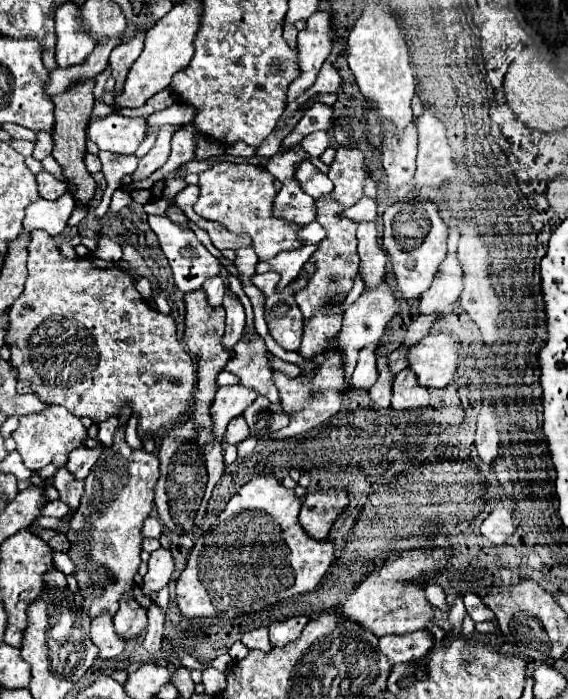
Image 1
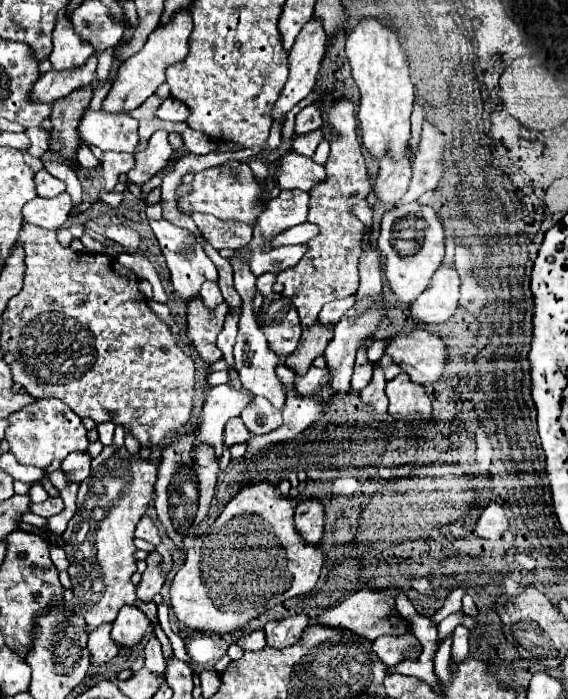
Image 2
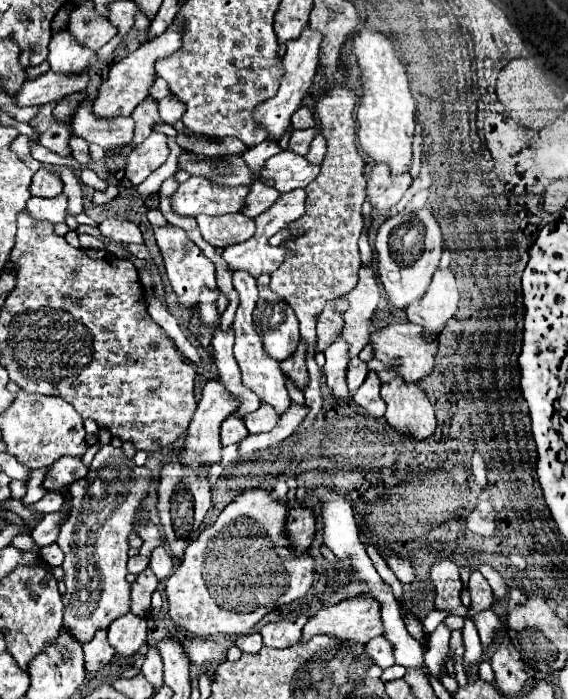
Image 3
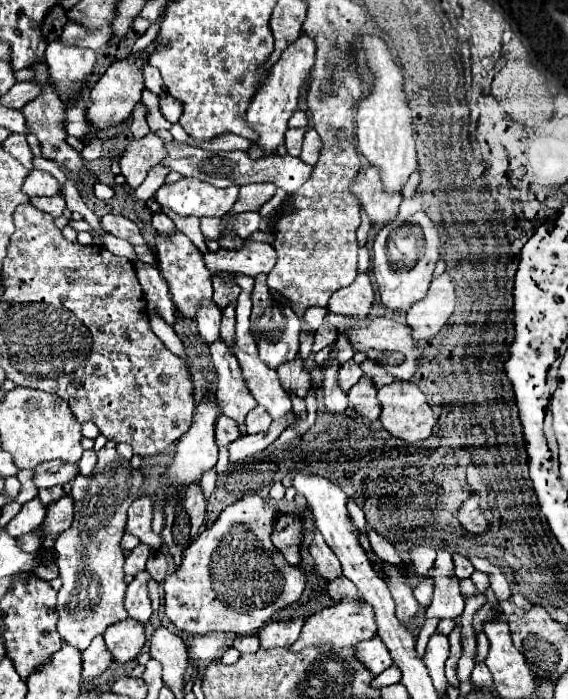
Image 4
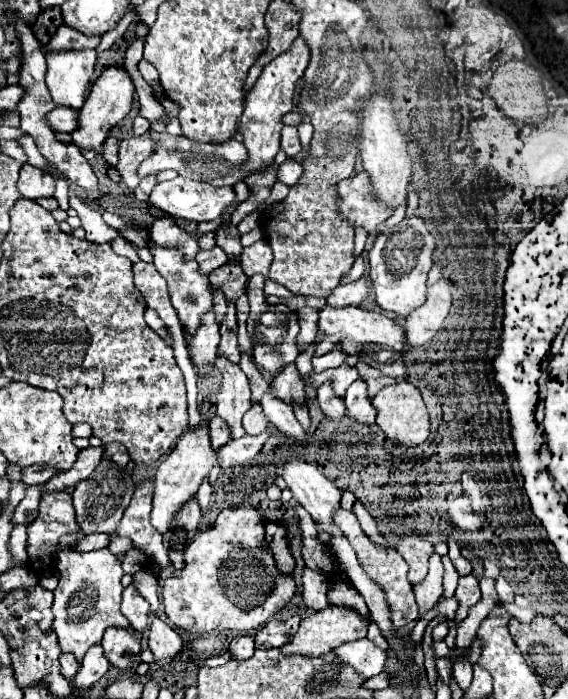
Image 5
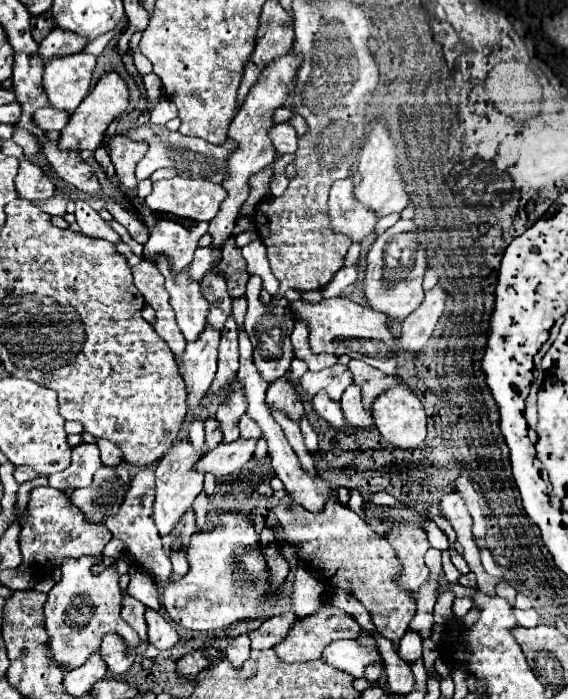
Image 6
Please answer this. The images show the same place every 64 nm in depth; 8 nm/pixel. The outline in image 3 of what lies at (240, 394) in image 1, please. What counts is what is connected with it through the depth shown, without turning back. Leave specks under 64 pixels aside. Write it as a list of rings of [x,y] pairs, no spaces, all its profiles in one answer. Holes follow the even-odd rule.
[[[208,382],[202,394],[202,400],[198,404],[198,410],[190,422],[188,428],[188,436],[184,438],[184,446],[182,446],[182,454],[184,454],[184,466],[198,470],[204,464],[216,464],[220,460],[220,452],[222,452],[222,442],[220,442],[220,424],[230,418],[232,414],[236,414],[236,410],[240,408],[240,400],[232,398],[232,394],[228,394],[228,390],[220,384],[220,382]]]

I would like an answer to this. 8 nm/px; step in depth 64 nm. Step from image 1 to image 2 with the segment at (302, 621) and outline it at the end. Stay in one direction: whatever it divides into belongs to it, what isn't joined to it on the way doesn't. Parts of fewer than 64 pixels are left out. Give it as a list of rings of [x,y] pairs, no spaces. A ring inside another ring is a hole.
[[[298,614],[296,618],[284,618],[284,620],[268,622],[264,626],[268,646],[286,648],[286,646],[296,644],[306,626],[308,626],[308,616],[304,616],[304,614]]]

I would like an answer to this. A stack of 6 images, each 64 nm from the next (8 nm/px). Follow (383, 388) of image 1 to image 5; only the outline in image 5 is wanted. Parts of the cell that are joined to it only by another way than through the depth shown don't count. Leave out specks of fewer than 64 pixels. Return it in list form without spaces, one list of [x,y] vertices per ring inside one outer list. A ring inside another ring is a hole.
[[[358,378],[348,390],[346,390],[346,396],[344,396],[344,402],[346,402],[346,408],[348,408],[348,414],[360,422],[366,422],[366,424],[374,424],[376,420],[376,408],[372,406],[370,402],[370,396],[368,396],[368,386],[362,378]]]

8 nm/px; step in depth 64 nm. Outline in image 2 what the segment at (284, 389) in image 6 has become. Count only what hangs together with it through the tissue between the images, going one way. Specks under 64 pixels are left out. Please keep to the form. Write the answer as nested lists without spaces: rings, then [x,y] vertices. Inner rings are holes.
[[[314,322],[310,328],[302,330],[300,346],[296,348],[294,354],[286,358],[286,364],[296,370],[296,374],[308,372],[310,364],[314,358],[322,356],[328,342],[334,338],[334,326],[324,326],[320,322]]]

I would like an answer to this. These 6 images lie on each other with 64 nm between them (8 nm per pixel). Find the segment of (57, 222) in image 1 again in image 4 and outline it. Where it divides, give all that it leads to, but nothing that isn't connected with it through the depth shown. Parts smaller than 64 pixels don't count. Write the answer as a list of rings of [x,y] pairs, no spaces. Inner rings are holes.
[[[34,196],[34,198],[30,198],[30,204],[36,208],[36,210],[40,210],[40,212],[46,212],[46,214],[50,214],[52,218],[58,218],[58,216],[62,216],[62,212],[64,212],[64,208],[66,208],[66,202],[64,202],[64,196],[52,196],[52,198],[38,198],[38,196]]]

